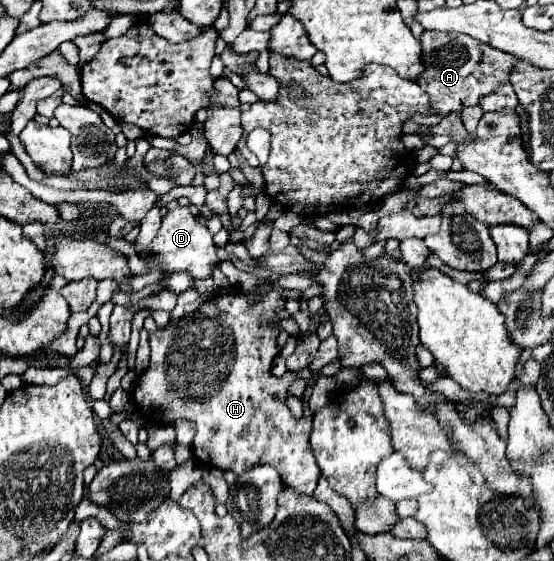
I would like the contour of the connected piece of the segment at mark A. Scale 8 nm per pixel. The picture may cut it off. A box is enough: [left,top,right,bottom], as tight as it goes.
[415,31,519,117]

